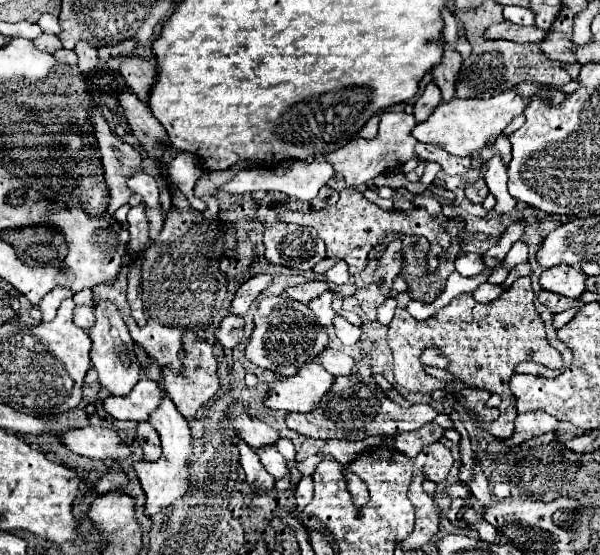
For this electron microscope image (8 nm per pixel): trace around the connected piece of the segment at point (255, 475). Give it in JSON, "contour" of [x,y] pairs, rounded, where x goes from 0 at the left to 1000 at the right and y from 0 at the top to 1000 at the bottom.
{"contour":[[[398,796],[398,811],[402,811],[402,840],[412,854],[412,868],[425,886],[445,886],[458,879],[458,861],[438,843],[438,836],[432,832],[432,822],[425,811],[418,811],[418,804],[412,804],[408,796]]]}

